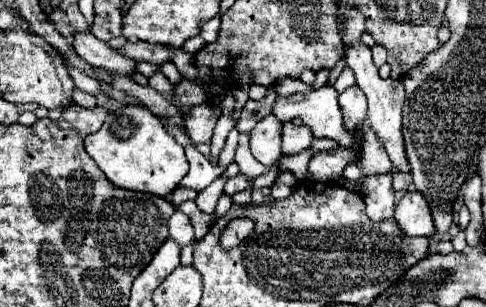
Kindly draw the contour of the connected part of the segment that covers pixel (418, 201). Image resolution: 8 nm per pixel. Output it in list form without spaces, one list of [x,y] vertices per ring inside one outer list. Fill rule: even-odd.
[[[407,191],[395,207],[395,221],[407,237],[429,237],[435,233],[431,211],[419,191]]]

